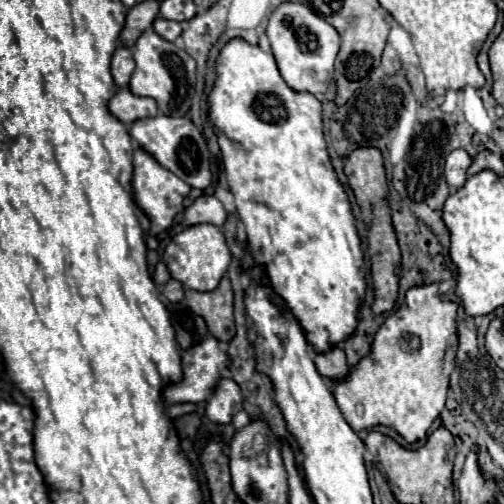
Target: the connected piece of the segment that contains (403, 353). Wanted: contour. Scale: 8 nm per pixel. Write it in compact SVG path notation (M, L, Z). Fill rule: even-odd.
M419 285L411 287L405 295L405 303L385 319L385 323L375 333L371 353L359 361L343 383L335 383L335 399L345 415L347 423L355 433L367 431L375 425L387 425L405 437L407 443L415 443L427 435L431 423L439 417L445 407L445 397L449 389L449 375L455 369L457 353L457 303L447 301L439 293L439 285Z

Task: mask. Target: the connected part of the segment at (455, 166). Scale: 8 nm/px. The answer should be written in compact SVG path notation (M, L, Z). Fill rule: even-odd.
M455 149L447 155L445 163L445 177L451 187L461 187L467 181L467 169L471 165L471 157L465 149Z

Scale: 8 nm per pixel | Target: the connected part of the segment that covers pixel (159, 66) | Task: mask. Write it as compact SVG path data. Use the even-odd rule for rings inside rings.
M147 29L139 37L139 41L133 47L133 57L135 57L135 71L131 75L131 91L135 95L147 95L153 97L159 105L159 113L163 115L173 115L173 117L183 117L187 115L193 99L193 85L195 85L195 75L197 75L197 65L189 57L189 53L175 43L159 37L153 29Z

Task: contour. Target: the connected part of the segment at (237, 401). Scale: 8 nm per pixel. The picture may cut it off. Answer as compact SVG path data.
M221 379L215 387L211 399L207 399L207 417L213 423L227 425L233 421L233 415L243 409L243 395L239 385L233 379Z

